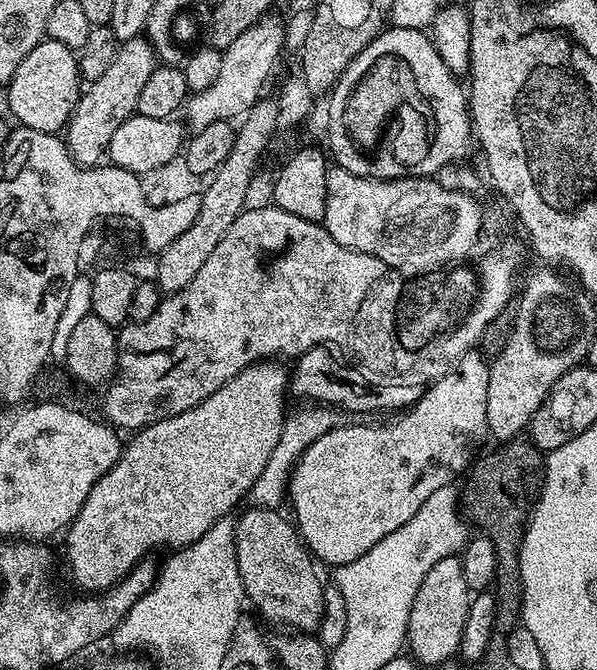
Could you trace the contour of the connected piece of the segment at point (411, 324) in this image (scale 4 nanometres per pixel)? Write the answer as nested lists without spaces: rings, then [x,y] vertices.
[[[445,266],[439,270],[421,272],[405,283],[396,311],[396,339],[405,349],[412,344],[429,344],[436,337],[451,333],[467,312],[472,311],[478,291],[478,272],[475,267],[460,267],[464,266]]]

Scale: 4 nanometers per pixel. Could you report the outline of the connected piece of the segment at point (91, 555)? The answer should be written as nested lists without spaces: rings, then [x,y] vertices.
[[[270,359],[261,360],[259,364],[252,364],[248,368],[241,368],[238,374],[231,376],[221,388],[214,390],[214,394],[210,394],[210,398],[206,398],[198,406],[194,406],[177,416],[166,418],[162,422],[149,424],[147,428],[139,429],[133,435],[136,437],[129,444],[127,441],[126,447],[120,453],[118,462],[106,474],[102,474],[102,478],[98,478],[94,490],[90,490],[86,502],[80,507],[80,512],[72,519],[72,523],[68,525],[66,535],[63,537],[63,539],[65,538],[64,556],[68,559],[68,572],[72,575],[73,582],[80,587],[79,591],[81,593],[99,594],[105,592],[107,588],[113,588],[135,564],[140,563],[151,553],[148,552],[151,548],[179,550],[188,547],[198,538],[202,538],[202,534],[206,534],[206,530],[210,530],[210,526],[214,526],[214,522],[225,519],[229,515],[228,511],[243,496],[245,499],[251,493],[258,474],[262,474],[266,462],[270,462],[270,454],[274,454],[274,446],[278,446],[278,438],[282,434],[282,426],[286,415],[284,395],[287,397],[290,392],[290,372],[287,367],[284,369],[280,364],[283,363]]]

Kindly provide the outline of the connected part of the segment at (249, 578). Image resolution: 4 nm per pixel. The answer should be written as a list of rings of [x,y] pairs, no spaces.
[[[248,506],[248,509],[241,514],[240,520],[235,521],[238,574],[242,578],[247,603],[253,604],[270,623],[289,624],[287,626],[289,629],[312,634],[319,629],[320,620],[323,618],[325,585],[320,584],[314,557],[308,551],[307,544],[301,540],[295,523],[287,515],[284,517],[282,513],[283,511],[275,508]]]

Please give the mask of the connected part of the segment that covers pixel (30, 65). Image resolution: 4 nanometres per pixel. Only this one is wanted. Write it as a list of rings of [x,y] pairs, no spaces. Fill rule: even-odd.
[[[45,38],[34,46],[34,50],[26,58],[18,61],[12,80],[6,84],[8,108],[16,115],[17,125],[39,132],[55,133],[59,133],[67,125],[82,91],[76,57],[77,53],[62,46],[62,42]]]

